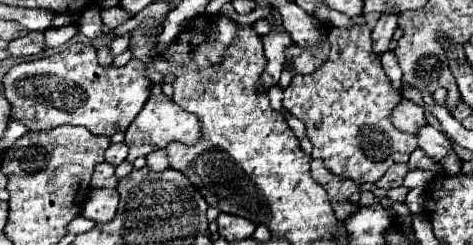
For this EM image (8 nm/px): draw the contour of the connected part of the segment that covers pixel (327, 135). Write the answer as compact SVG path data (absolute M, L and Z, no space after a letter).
M354 25L350 29L332 27L328 37L332 45L328 61L310 75L294 75L290 87L284 91L282 101L284 109L288 109L306 125L308 139L314 145L312 157L322 159L332 173L344 179L352 179L358 185L376 183L388 171L390 165L406 163L418 141L414 135L402 133L390 123L390 111L398 105L402 95L390 85L390 79L386 77L380 59L372 53L370 33L372 29L368 25Z

